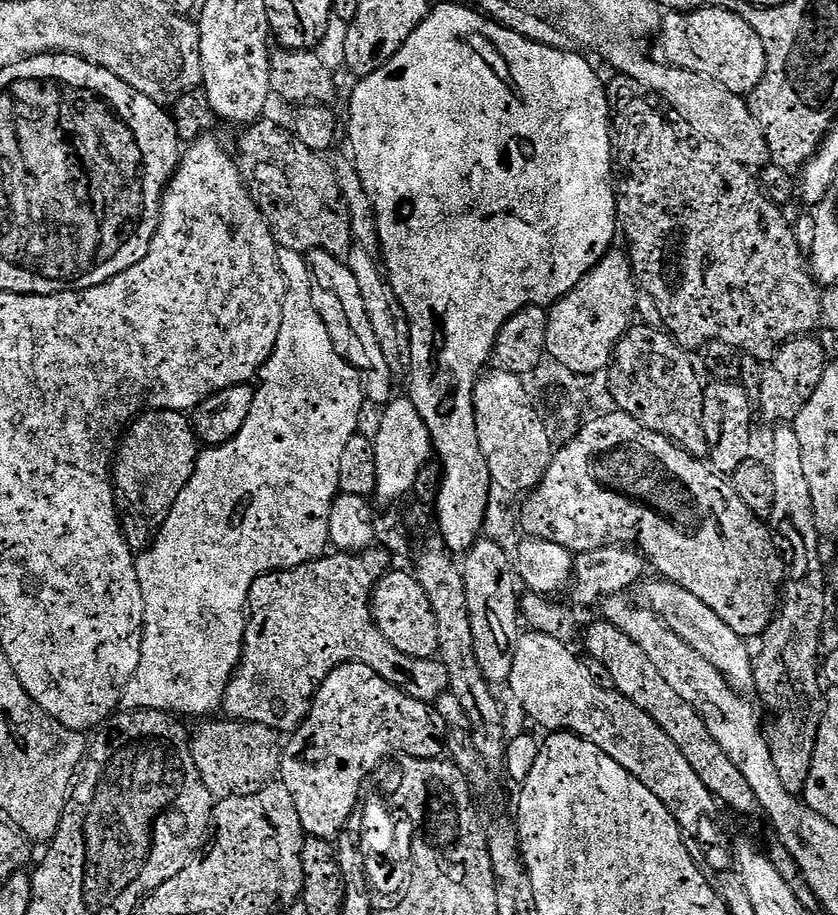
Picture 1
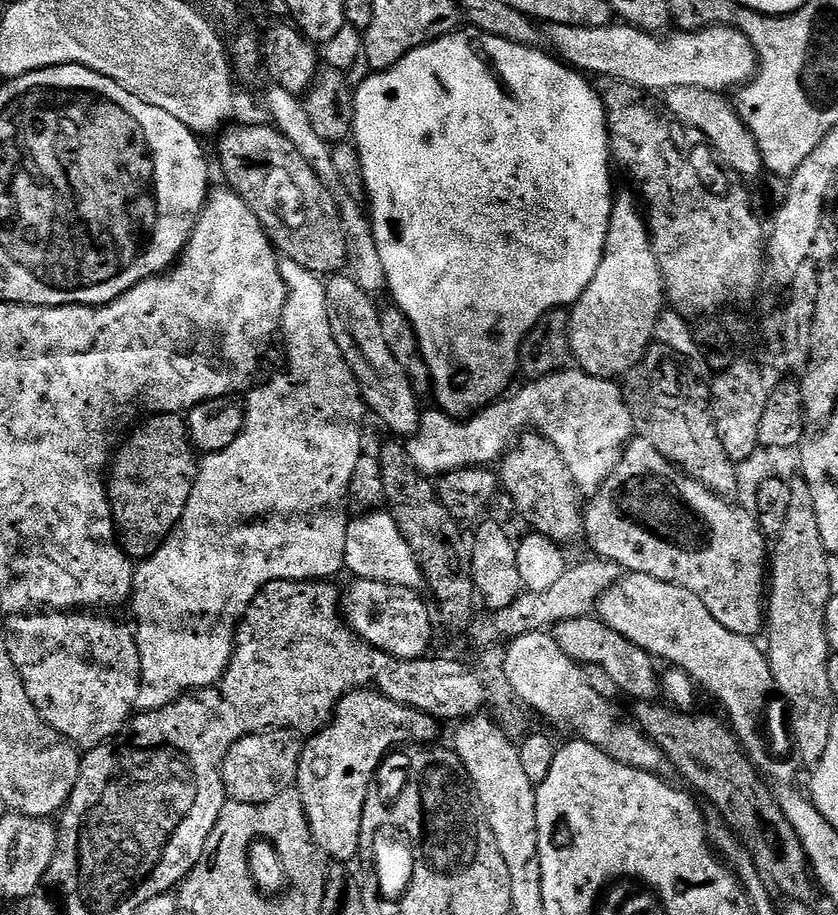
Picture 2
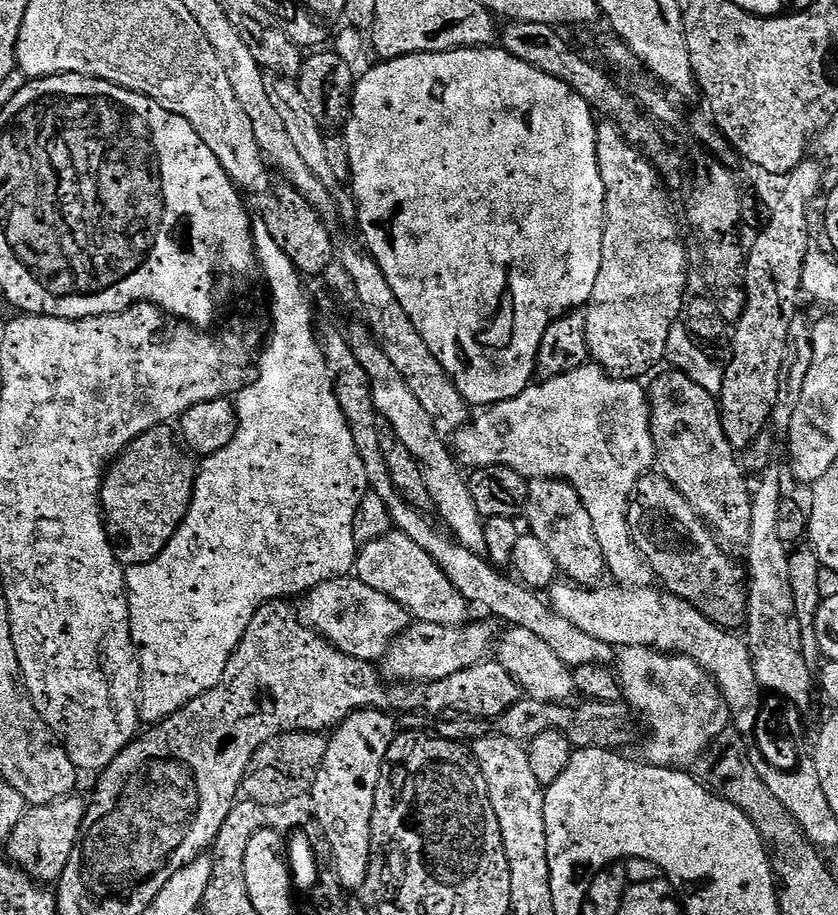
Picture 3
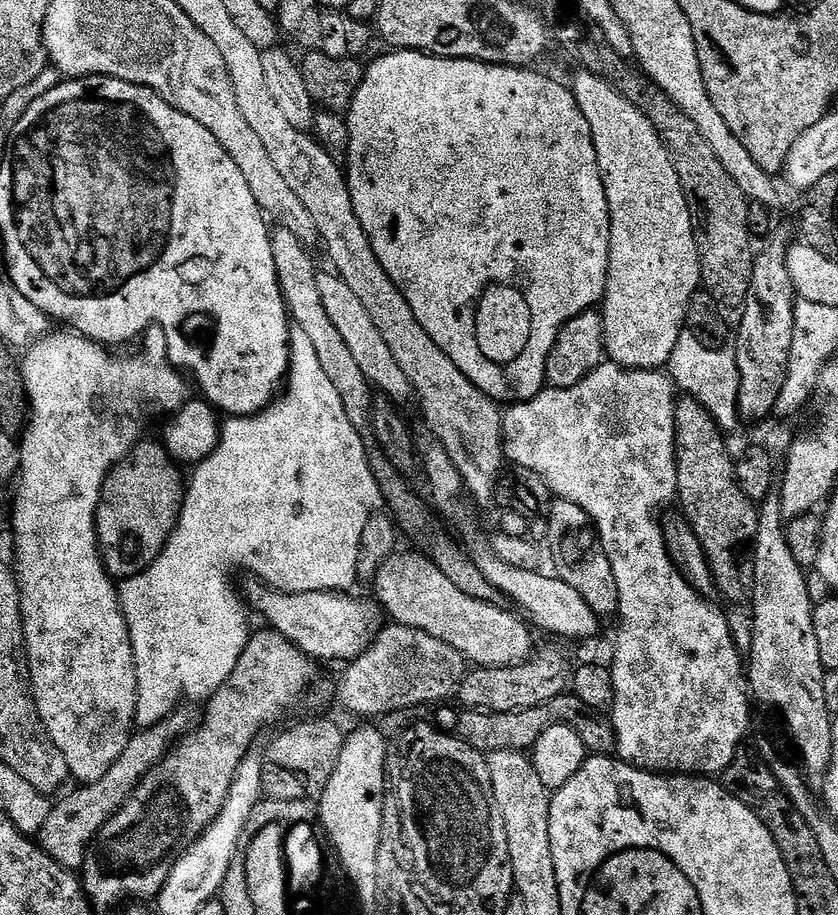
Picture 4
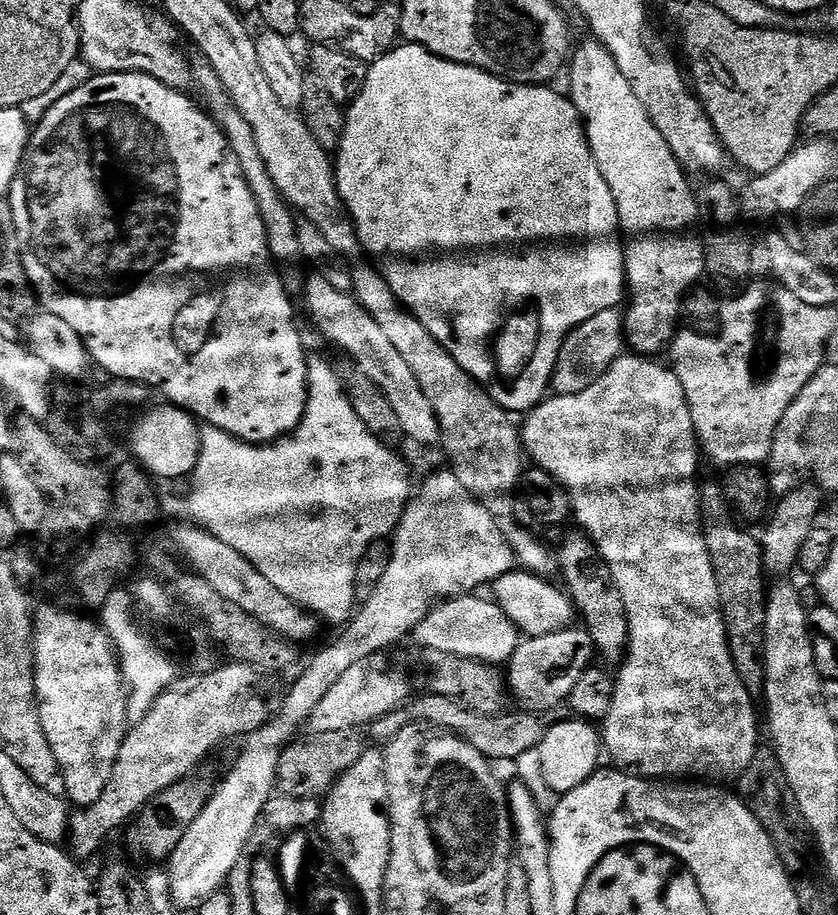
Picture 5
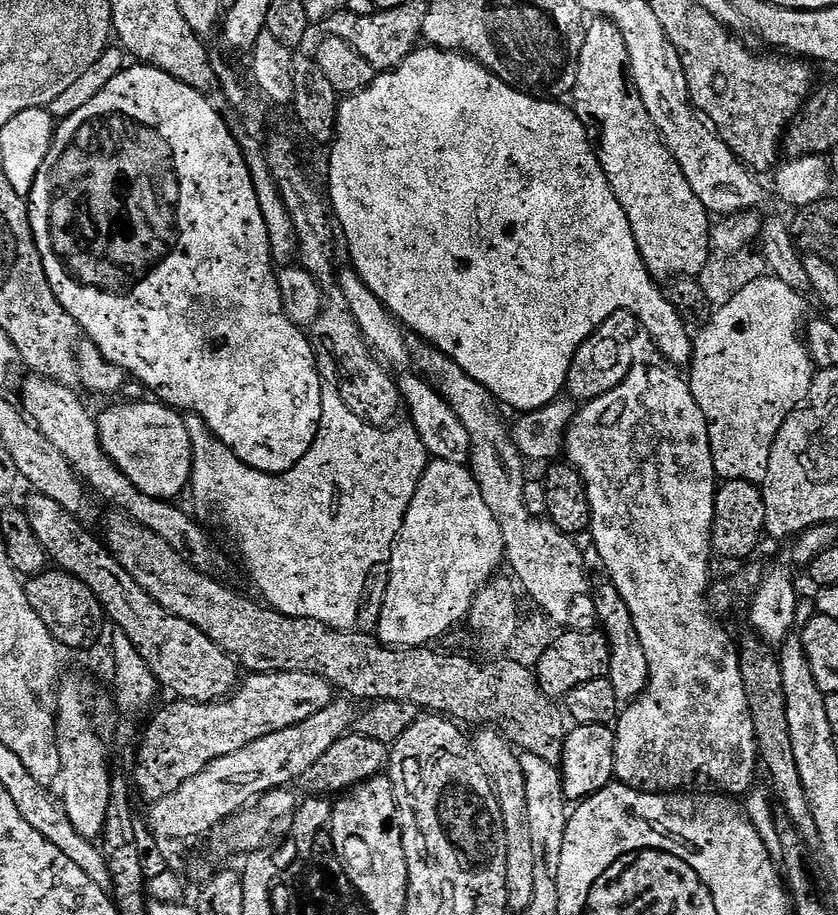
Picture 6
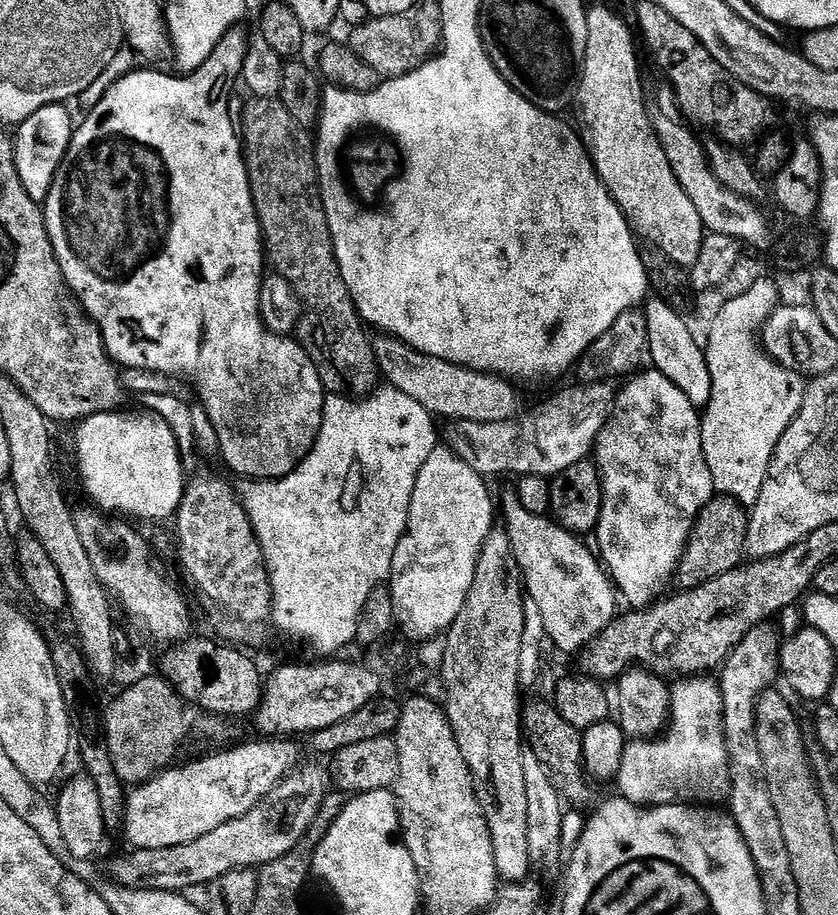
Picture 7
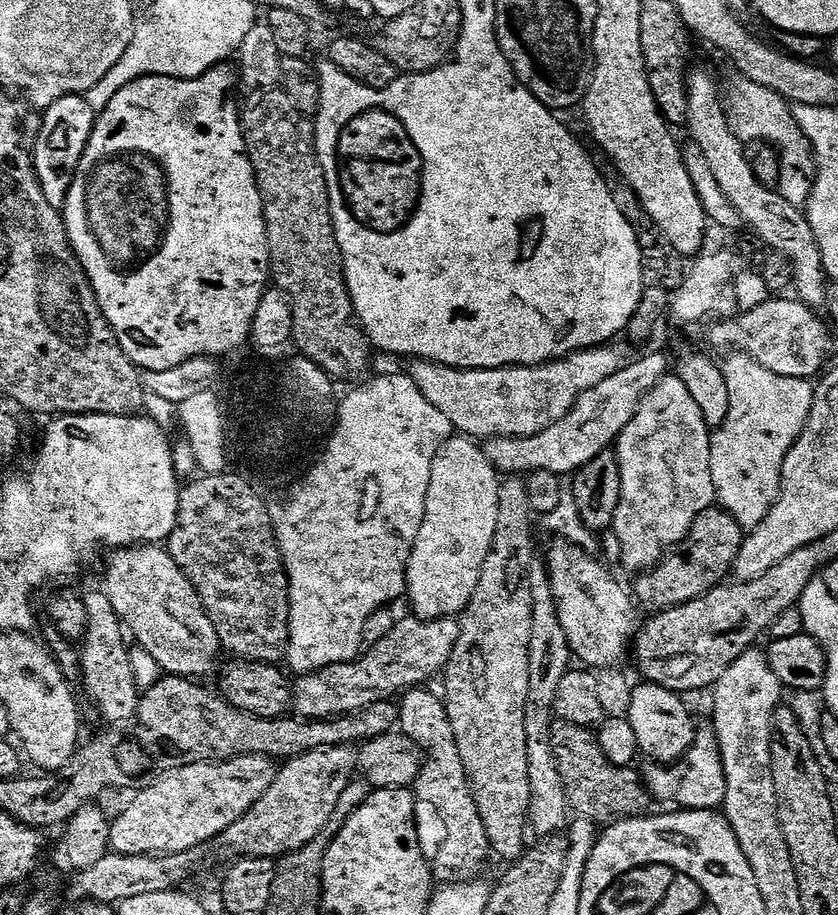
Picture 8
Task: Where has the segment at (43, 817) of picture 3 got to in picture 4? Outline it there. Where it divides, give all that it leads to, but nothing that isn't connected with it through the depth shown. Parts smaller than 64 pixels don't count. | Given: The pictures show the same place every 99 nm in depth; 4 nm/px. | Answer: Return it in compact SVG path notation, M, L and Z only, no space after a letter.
M177 710L165 723L137 731L124 753L113 762L101 780L77 787L78 790L73 796L66 797L61 804L57 803L53 807L50 817L46 818L38 833L38 843L44 852L50 854L64 868L83 869L88 850L92 847L96 835L104 828L104 823L111 820L113 814L127 802L133 790L140 785L140 779L169 755L173 747L172 739L180 735L183 737L189 731L187 728L187 714L184 710Z

